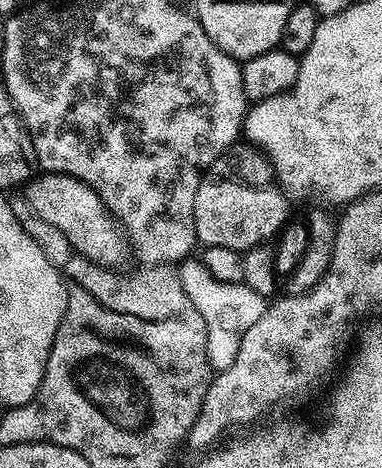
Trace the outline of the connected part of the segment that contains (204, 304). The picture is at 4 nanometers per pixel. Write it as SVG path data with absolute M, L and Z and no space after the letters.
M197 258L182 261L177 269L187 298L203 317L204 328L207 330L207 358L210 369L215 372L227 369L232 362L235 362L242 334L265 313L266 297L255 293L243 282L239 284L218 282L207 273L206 267Z

